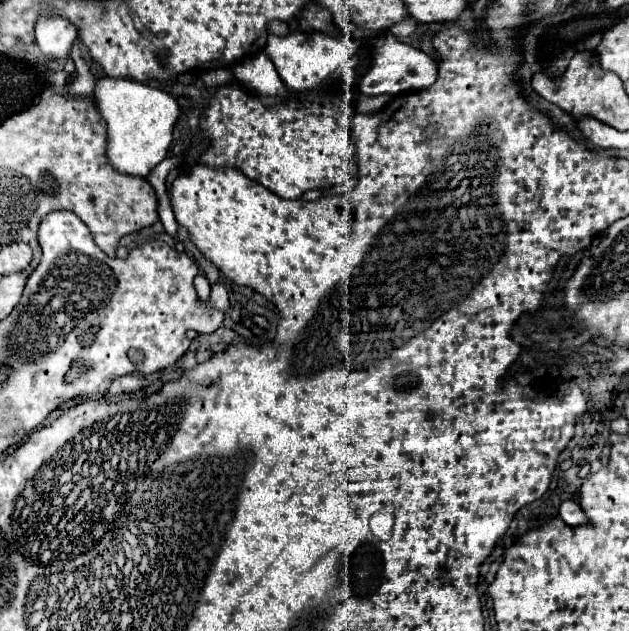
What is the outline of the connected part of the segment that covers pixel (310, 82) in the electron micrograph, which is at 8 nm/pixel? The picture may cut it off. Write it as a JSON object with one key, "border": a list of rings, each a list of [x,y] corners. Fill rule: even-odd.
{"border":[[[290,33],[286,37],[268,37],[266,53],[270,55],[272,63],[284,85],[292,91],[322,91],[326,89],[328,77],[336,71],[336,67],[354,55],[358,49],[358,41],[354,39],[336,39],[324,33]]]}

